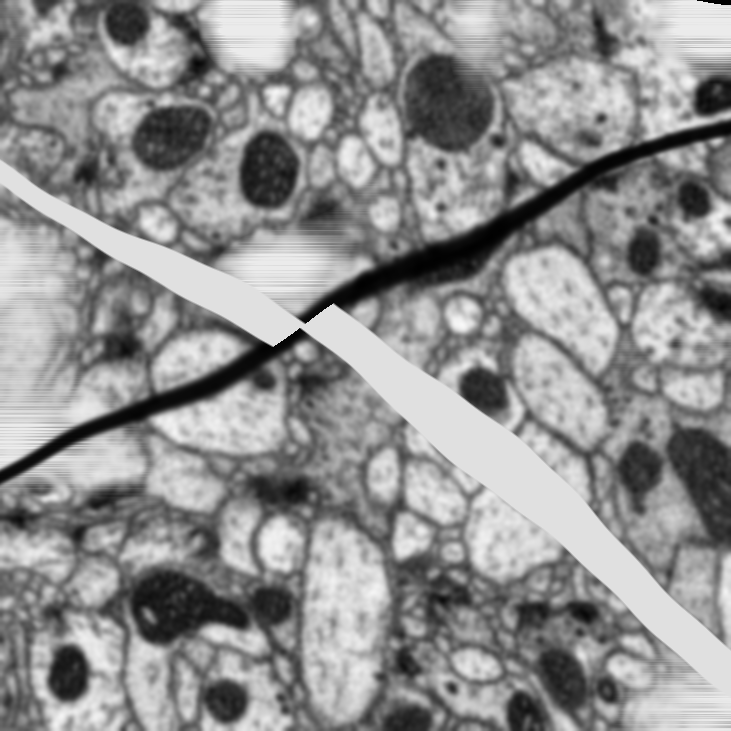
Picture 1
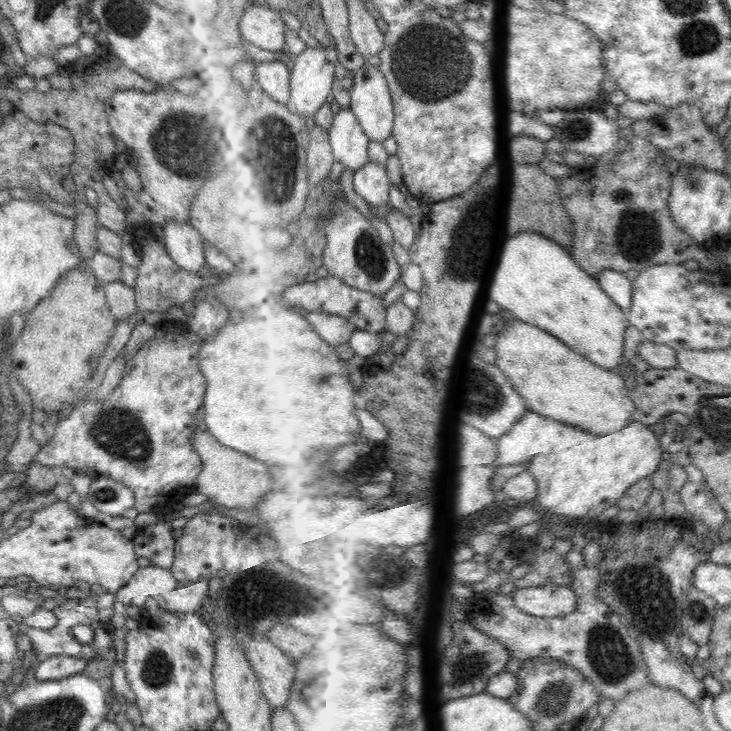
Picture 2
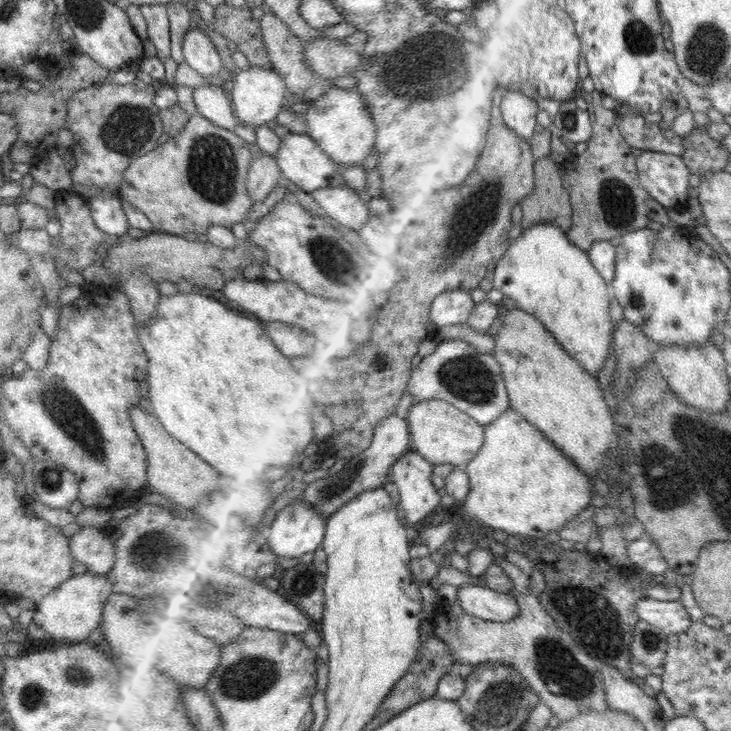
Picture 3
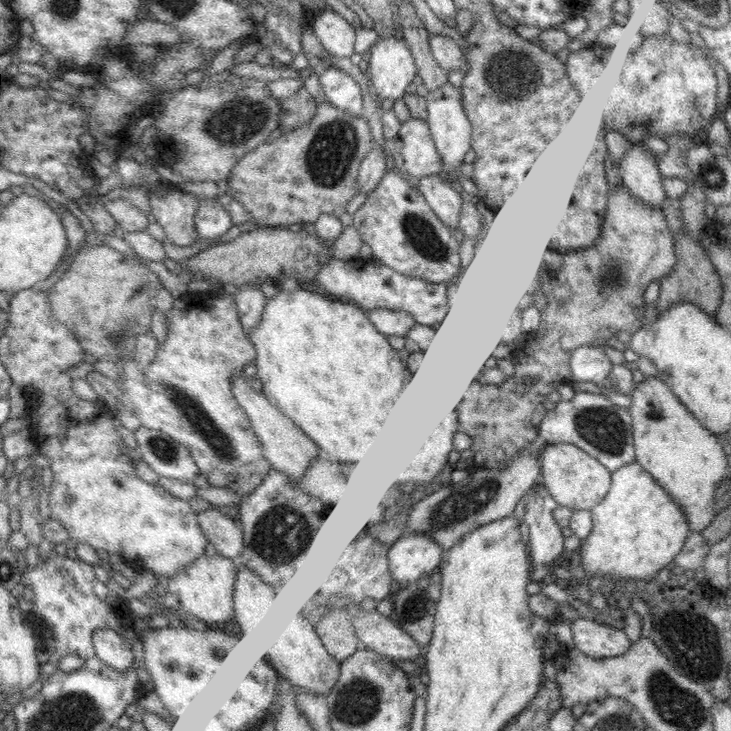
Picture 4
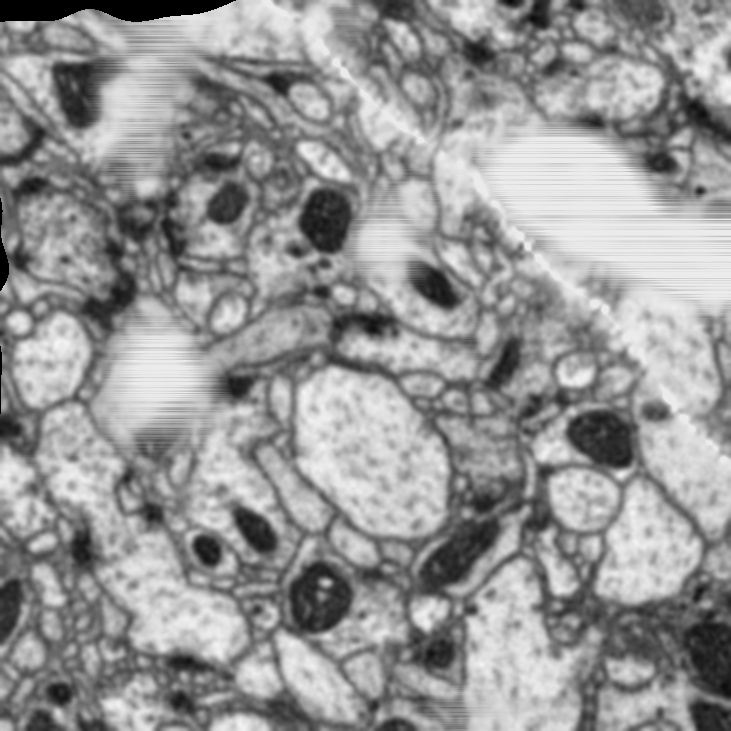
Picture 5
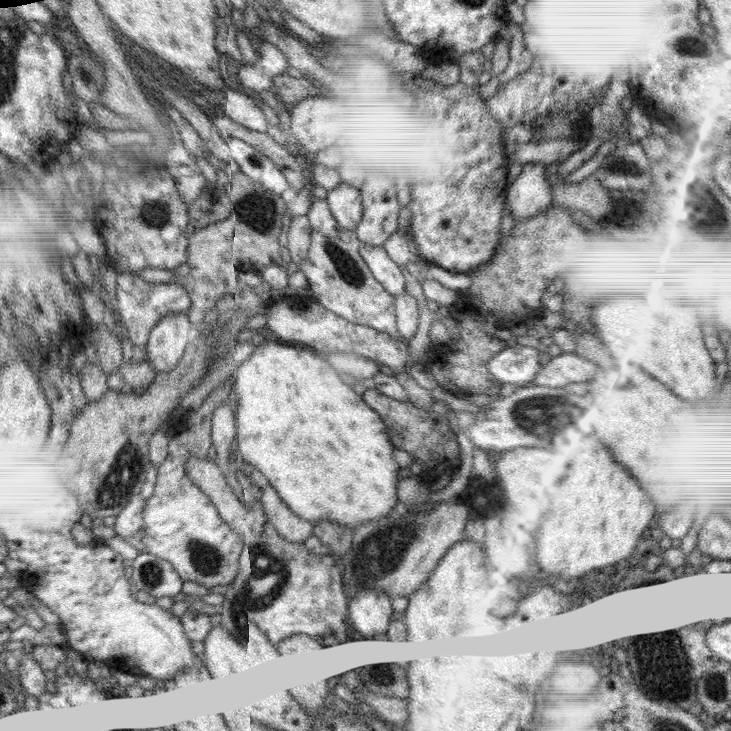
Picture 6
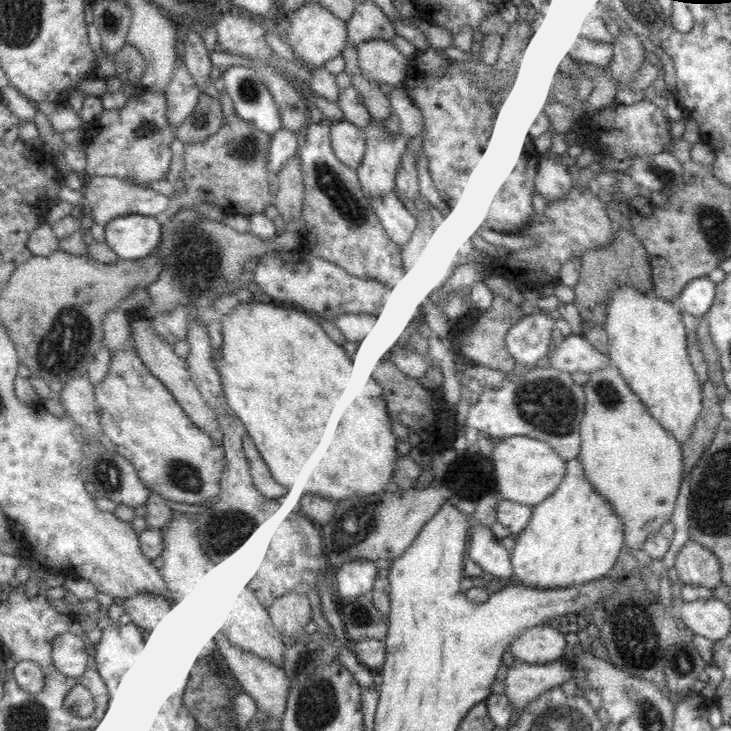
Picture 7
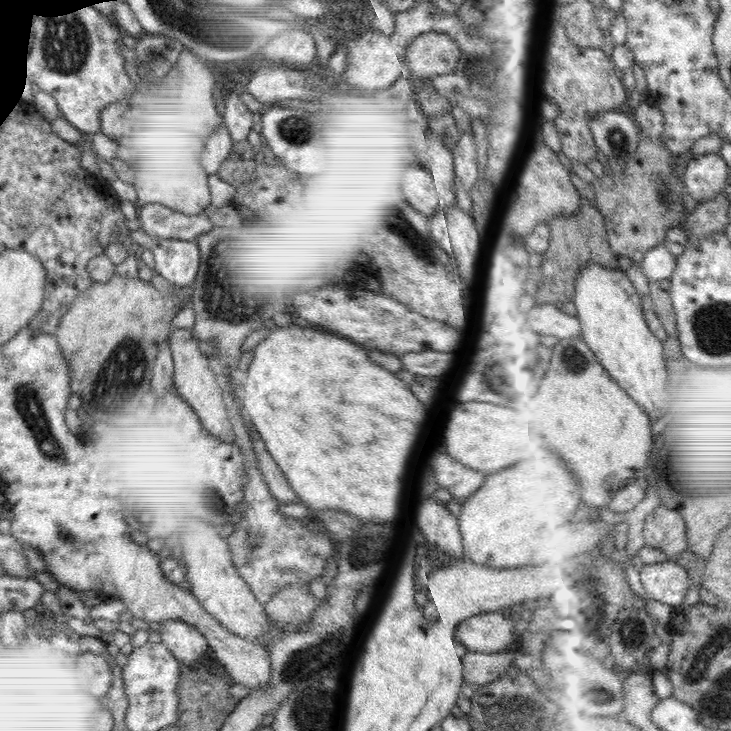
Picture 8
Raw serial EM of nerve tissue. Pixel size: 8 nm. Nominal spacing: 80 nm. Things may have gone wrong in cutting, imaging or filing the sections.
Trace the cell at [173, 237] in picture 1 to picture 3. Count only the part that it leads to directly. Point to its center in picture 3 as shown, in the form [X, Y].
[108, 216]

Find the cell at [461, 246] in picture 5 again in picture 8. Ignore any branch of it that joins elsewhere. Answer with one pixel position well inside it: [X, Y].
[460, 228]

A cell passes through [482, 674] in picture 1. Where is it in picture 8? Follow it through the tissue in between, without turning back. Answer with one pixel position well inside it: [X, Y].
[485, 634]

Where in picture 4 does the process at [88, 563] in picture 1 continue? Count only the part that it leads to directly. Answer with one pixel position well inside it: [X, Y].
[205, 592]

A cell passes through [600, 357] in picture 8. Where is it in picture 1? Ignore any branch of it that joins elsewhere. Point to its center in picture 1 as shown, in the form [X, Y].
[553, 292]

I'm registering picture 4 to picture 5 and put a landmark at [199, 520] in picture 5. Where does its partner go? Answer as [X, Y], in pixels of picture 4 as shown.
[157, 421]

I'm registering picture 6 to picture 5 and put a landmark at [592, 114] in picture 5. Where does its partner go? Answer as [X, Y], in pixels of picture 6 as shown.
[546, 108]

